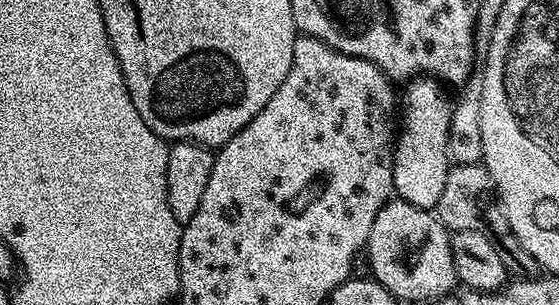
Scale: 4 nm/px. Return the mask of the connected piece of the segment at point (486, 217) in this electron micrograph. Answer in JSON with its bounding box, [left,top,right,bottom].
[434,164,541,278]

